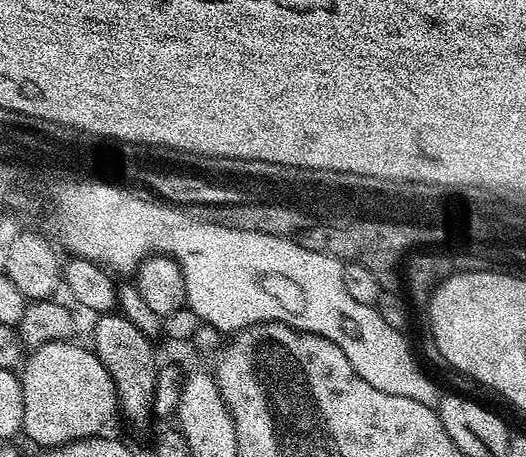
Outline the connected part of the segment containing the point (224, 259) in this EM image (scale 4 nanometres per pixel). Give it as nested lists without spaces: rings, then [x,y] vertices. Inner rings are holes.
[[[82,185],[78,191],[63,193],[63,231],[57,237],[58,244],[64,250],[67,248],[71,257],[95,261],[116,274],[130,274],[138,269],[146,257],[152,255],[174,257],[185,275],[186,308],[194,311],[202,324],[217,327],[224,335],[234,335],[251,325],[276,321],[293,327],[298,333],[324,337],[341,347],[353,371],[357,371],[365,383],[377,387],[377,391],[405,399],[417,399],[417,403],[432,407],[438,406],[440,390],[435,390],[434,383],[419,370],[411,354],[411,345],[403,338],[404,334],[389,327],[389,323],[381,319],[376,306],[357,303],[349,291],[345,291],[344,262],[329,255],[317,255],[317,251],[300,247],[294,249],[288,238],[257,231],[231,230],[217,223],[194,218],[187,213],[186,208],[177,204],[160,199],[150,201],[147,205],[149,201],[146,196],[136,199],[134,196],[127,197],[127,193],[105,191],[103,185]]]

